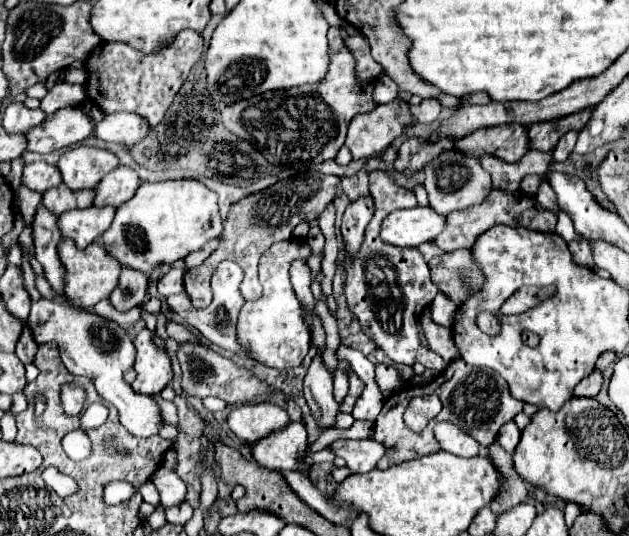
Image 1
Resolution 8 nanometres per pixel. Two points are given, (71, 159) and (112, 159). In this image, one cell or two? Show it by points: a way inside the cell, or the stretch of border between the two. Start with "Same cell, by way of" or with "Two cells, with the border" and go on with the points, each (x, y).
Same cell, by way of (92, 155)

